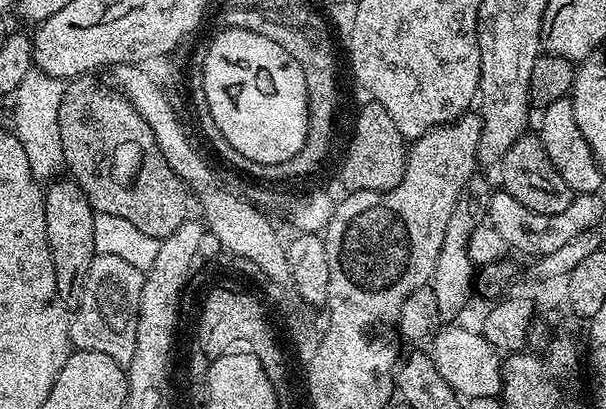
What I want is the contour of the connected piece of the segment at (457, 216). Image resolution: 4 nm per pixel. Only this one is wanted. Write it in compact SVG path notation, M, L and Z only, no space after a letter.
M480 173L473 174L470 181L458 193L458 201L454 201L454 209L450 213L450 221L446 221L446 233L442 237L442 249L438 253L436 268L430 280L434 289L434 298L438 301L438 313L445 320L452 321L456 314L468 303L468 285L474 281L474 264L468 252L470 233L485 222L488 199L492 196L493 188L488 187Z

